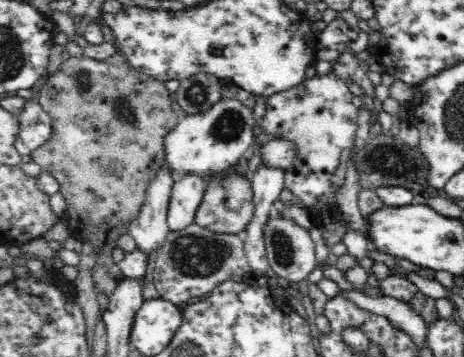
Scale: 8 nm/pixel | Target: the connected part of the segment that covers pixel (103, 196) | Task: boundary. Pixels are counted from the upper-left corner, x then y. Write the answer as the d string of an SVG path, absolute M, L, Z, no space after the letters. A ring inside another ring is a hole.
M117 51L114 57L106 59L106 61L94 61L89 57L84 58L70 58L67 62L64 62L60 66L60 70L51 75L48 79L48 86L44 90L40 90L42 97L39 98L42 105L42 109L46 110L51 117L52 124L52 137L46 145L42 145L40 149L31 153L32 161L38 163L41 169L46 173L49 173L54 179L58 180L62 197L66 201L65 220L67 226L71 230L71 237L76 239L80 243L88 243L92 232L100 231L108 233L108 229L116 229L114 231L114 249L117 248L116 239L119 239L123 235L129 234L129 223L137 216L138 210L141 208L143 198L145 197L146 190L150 187L150 181L156 179L158 171L165 165L164 161L164 138L168 135L176 125L178 125L178 116L172 112L172 103L169 99L169 91L165 87L165 83L162 80L158 80L154 77L150 77L140 73L138 70L134 70L131 64L127 60L127 57L123 52ZM110 147L110 149L118 149L118 153L122 153L122 157L118 157L114 153L114 157L104 157L104 149ZM124 161L128 161L128 165L134 165L138 167L136 171L124 171L122 165L126 165Z

